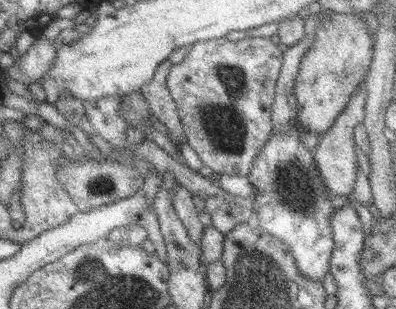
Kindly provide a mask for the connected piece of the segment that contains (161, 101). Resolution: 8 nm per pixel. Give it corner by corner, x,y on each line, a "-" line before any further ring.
173,58
163,60
154,71
152,78
138,90
148,104
150,112
167,129
172,142
176,145
186,143
184,133
177,116
177,108
166,88
166,77
172,66

